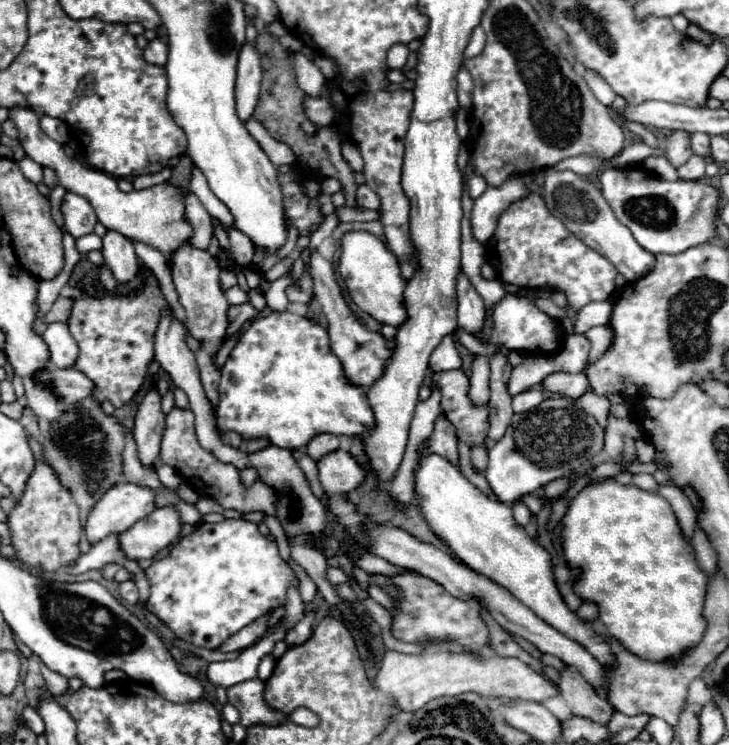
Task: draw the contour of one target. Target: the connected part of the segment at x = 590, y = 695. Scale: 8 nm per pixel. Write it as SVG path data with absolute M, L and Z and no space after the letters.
M565 667L565 671L561 671L559 691L565 699L565 702L559 703L563 709L553 709L552 704L549 709L559 720L562 721L562 713L572 713L605 725L609 723L613 707L607 699L597 695L597 691L583 679L583 675L575 667Z

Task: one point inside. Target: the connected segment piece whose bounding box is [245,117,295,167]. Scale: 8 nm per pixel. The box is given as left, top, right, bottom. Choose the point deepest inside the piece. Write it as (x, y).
(279, 153)

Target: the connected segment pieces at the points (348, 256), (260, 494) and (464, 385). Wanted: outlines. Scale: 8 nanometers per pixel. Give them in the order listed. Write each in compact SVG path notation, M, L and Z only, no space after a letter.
M347 231L341 237L341 257L339 257L339 273L345 279L345 285L349 289L351 299L355 305L375 317L379 323L389 323L399 327L405 317L405 305L403 305L403 291L405 281L401 277L399 265L395 255L383 245L381 239L367 231Z
M173 409L167 415L167 429L163 433L163 441L161 441L161 453L159 459L165 465L171 465L173 469L177 469L177 473L199 493L199 495L207 495L215 501L219 501L219 505L223 509L235 509L239 513L245 511L265 511L269 515L275 513L275 493L271 487L263 485L261 481L257 481L253 487L245 489L239 483L239 471L233 465L225 465L219 459L215 459L209 451L201 449L197 439L195 439L195 427L193 427L193 413L191 411L181 411L181 409Z
M461 369L455 371L443 371L439 375L433 375L433 385L437 385L441 389L441 409L443 415L453 423L453 427L457 429L457 437L461 441L465 441L471 447L471 459L473 459L473 467L475 471L483 473L487 467L487 451L483 449L483 441L487 437L487 407L477 407L473 405L473 401L469 399L467 391L469 391L469 379Z

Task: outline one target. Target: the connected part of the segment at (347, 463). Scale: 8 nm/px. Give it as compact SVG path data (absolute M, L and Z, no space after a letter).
M331 451L317 461L319 481L327 495L345 495L353 491L365 477L363 467L347 451Z

